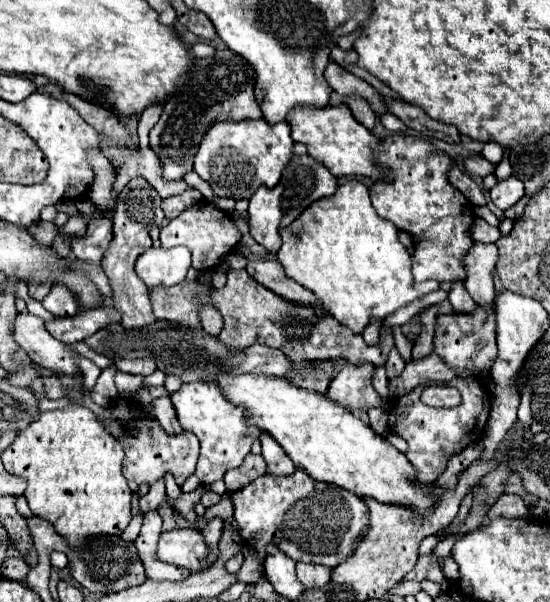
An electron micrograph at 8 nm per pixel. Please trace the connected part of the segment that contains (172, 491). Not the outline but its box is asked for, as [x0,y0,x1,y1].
[164,473,182,500]

